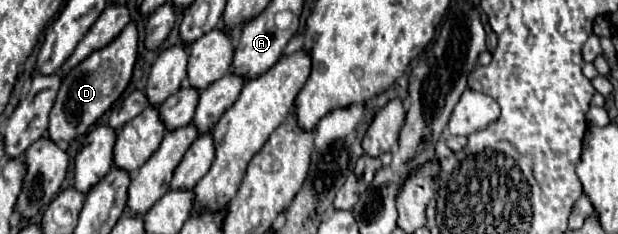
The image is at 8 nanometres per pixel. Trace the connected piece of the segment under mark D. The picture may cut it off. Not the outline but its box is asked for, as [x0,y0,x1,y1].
[49,24,137,142]

